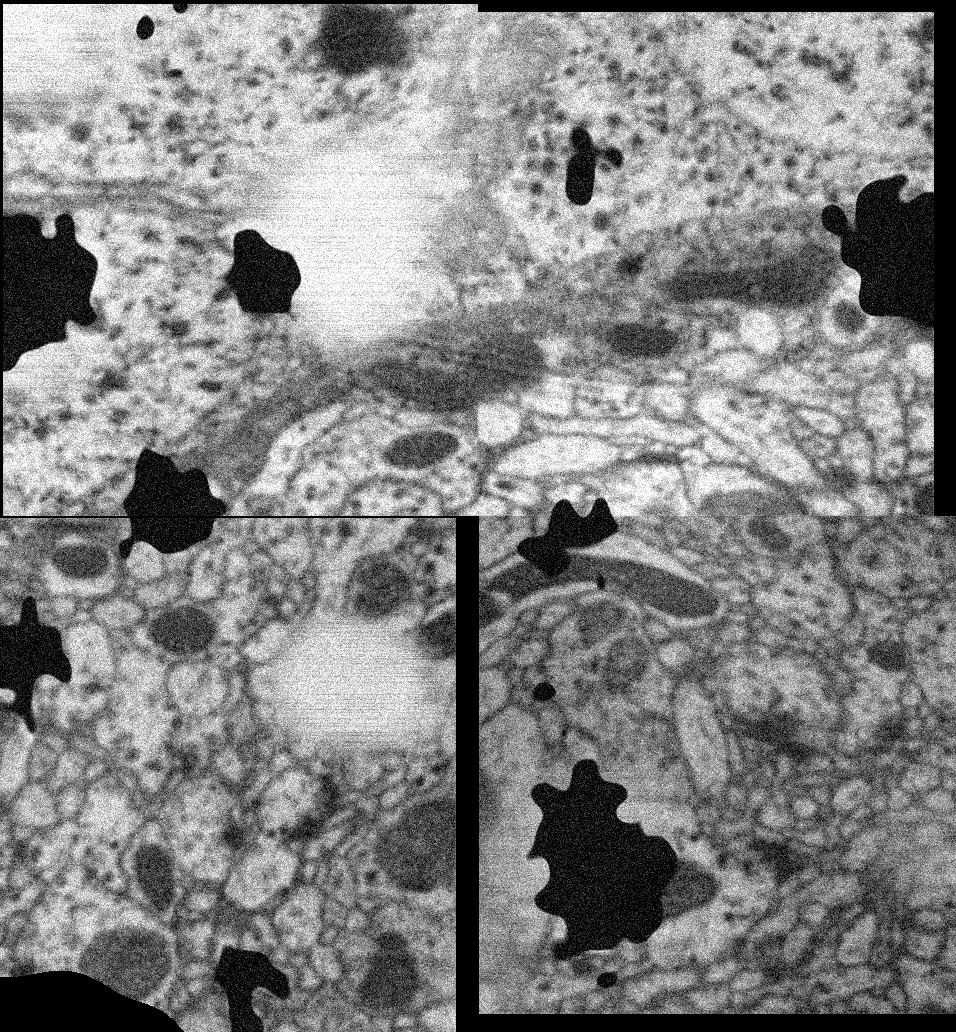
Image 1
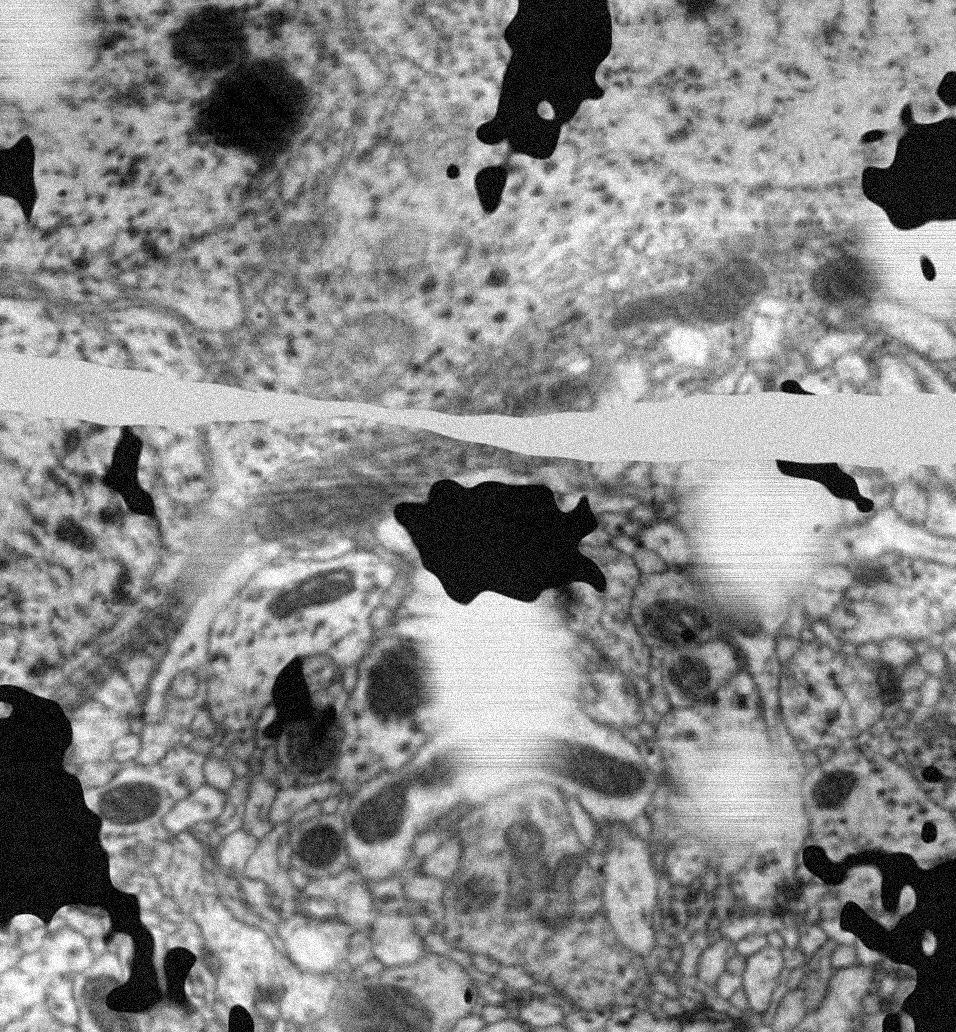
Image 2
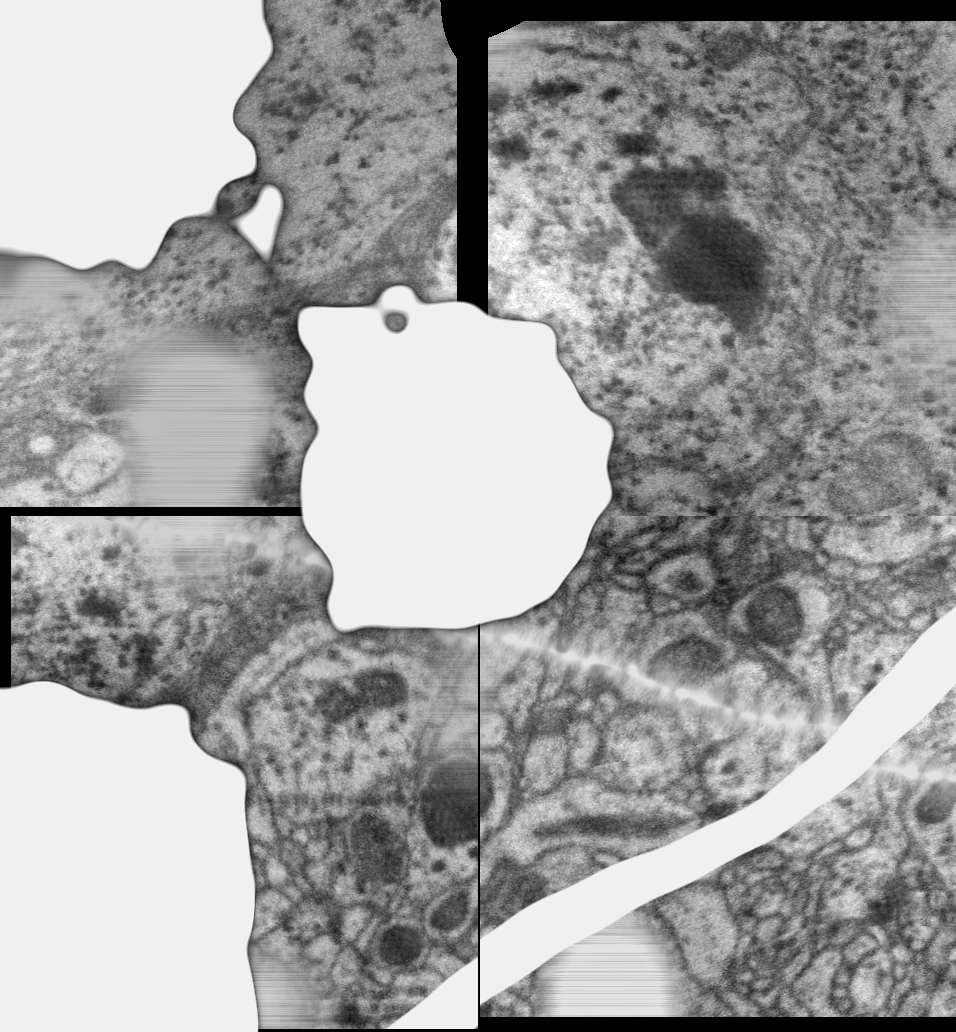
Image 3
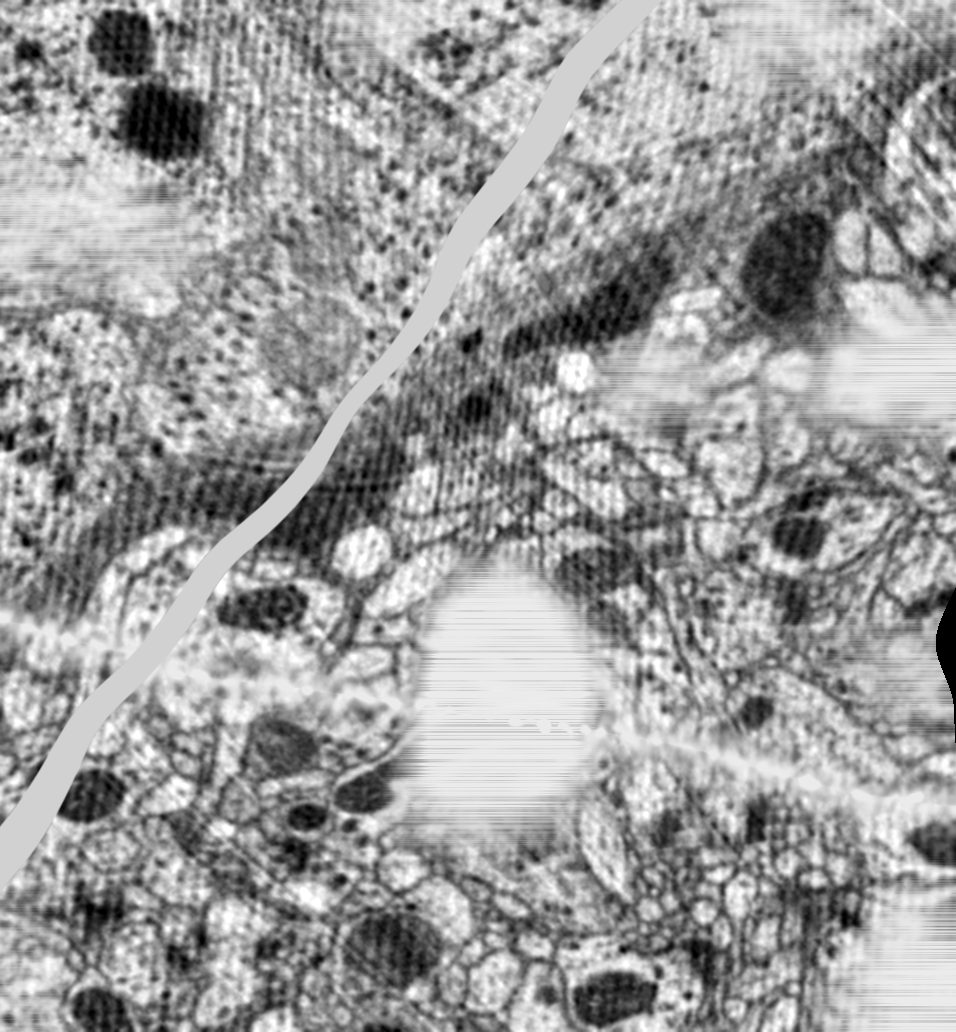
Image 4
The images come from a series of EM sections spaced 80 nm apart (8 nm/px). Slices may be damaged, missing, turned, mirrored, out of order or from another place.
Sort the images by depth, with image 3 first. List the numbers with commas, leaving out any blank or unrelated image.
3, 2, 4, 1

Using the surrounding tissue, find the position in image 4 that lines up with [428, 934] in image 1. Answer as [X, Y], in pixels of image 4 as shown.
[418, 1022]

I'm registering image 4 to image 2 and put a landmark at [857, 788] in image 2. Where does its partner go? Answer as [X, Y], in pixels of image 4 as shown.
[779, 713]

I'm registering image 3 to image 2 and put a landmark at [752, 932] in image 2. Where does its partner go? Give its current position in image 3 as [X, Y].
[856, 937]

